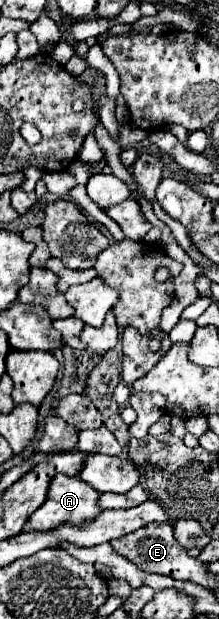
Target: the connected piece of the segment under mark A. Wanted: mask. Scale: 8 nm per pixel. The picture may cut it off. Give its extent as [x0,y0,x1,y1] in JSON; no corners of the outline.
[30,475,102,531]

